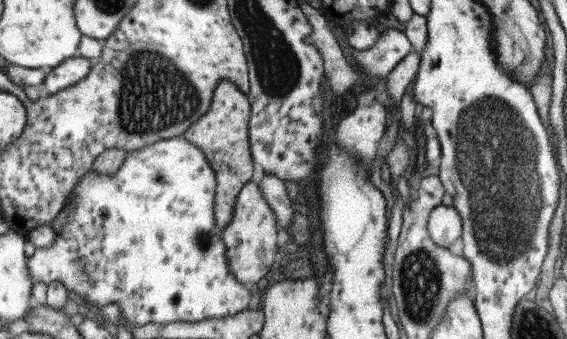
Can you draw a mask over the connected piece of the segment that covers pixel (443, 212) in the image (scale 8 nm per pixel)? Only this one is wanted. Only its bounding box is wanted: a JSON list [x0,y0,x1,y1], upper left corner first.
[427,205,463,248]

